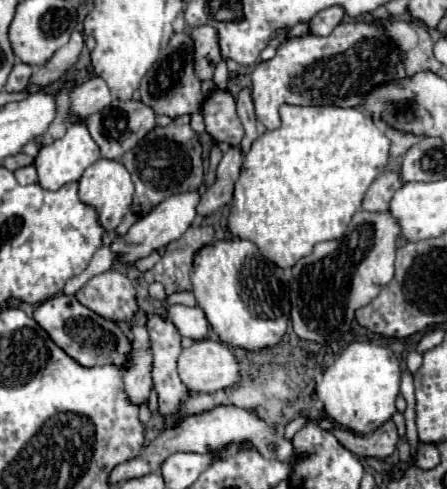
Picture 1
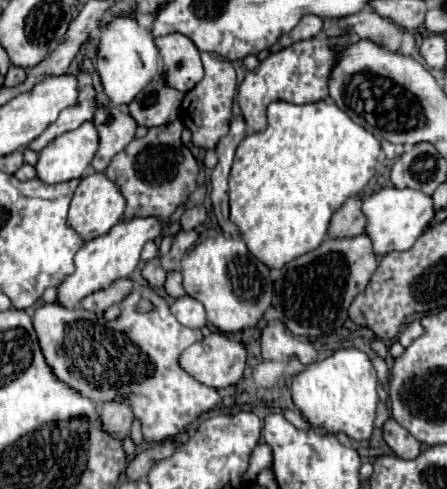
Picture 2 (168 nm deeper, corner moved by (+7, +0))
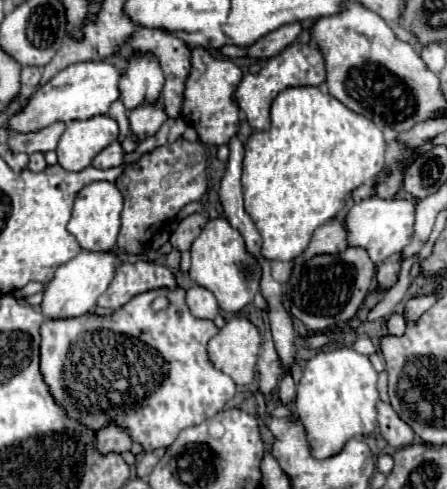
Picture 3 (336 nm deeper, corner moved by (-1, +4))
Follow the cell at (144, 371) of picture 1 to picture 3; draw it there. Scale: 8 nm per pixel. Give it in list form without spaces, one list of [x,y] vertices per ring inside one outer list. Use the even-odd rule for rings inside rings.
[[[108,424],[96,434],[96,448],[100,454],[110,454],[110,452],[126,452],[130,450],[132,440],[128,440],[128,432],[118,428],[116,424]]]

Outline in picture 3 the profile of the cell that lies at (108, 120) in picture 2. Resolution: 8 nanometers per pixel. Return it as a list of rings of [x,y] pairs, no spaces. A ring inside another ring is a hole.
[[[112,142],[108,148],[104,148],[102,152],[98,152],[94,156],[92,166],[94,168],[102,168],[102,170],[114,168],[114,166],[120,166],[122,164],[122,156],[124,156],[124,152],[122,152],[120,142]]]

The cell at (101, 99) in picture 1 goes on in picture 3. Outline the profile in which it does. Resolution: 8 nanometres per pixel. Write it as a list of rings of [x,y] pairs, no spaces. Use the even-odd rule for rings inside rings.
[[[56,122],[56,124],[50,124],[42,130],[36,130],[36,132],[14,132],[6,146],[10,152],[26,152],[26,154],[34,154],[34,152],[48,152],[48,150],[56,150],[56,144],[58,144],[58,138],[62,136],[64,132],[64,124],[62,122]]]

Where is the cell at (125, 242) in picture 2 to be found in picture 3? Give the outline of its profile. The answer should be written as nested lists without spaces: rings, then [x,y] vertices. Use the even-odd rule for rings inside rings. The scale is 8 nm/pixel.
[[[118,250],[116,252],[80,252],[76,258],[72,258],[68,264],[60,266],[56,276],[46,284],[44,298],[42,298],[42,314],[48,318],[76,318],[86,312],[94,310],[94,304],[98,296],[108,288],[112,282],[112,276],[120,264],[118,260]]]

